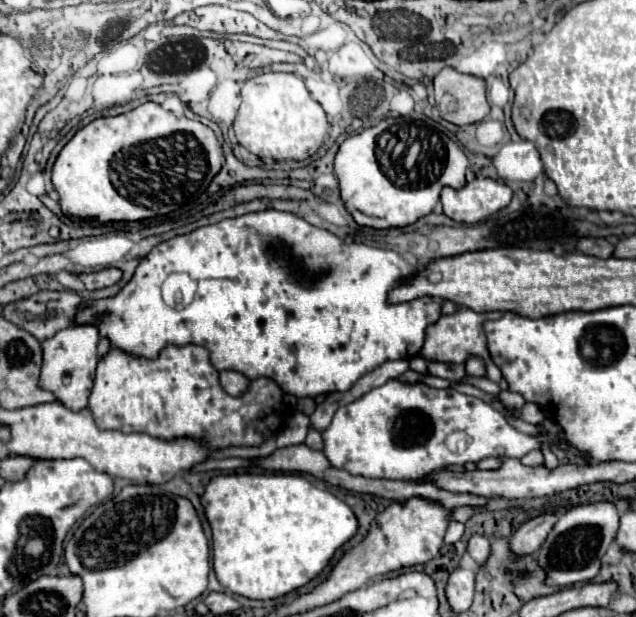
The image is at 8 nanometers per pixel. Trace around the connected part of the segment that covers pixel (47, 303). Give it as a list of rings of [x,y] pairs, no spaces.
[[[74,290],[38,292],[26,300],[4,306],[2,316],[42,342],[52,338],[58,330],[74,324],[80,302],[84,300]]]

